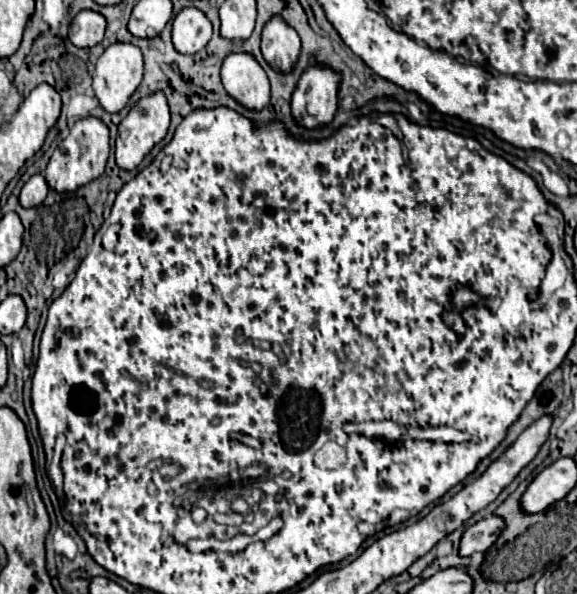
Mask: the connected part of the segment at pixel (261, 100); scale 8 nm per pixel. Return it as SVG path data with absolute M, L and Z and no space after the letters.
M232 52L222 62L222 84L240 104L262 110L270 102L270 82L264 68L248 52Z

